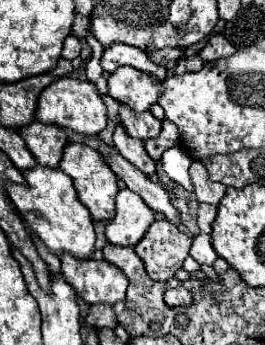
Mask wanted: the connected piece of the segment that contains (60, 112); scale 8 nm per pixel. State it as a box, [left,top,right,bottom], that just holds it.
[35,78,107,136]

